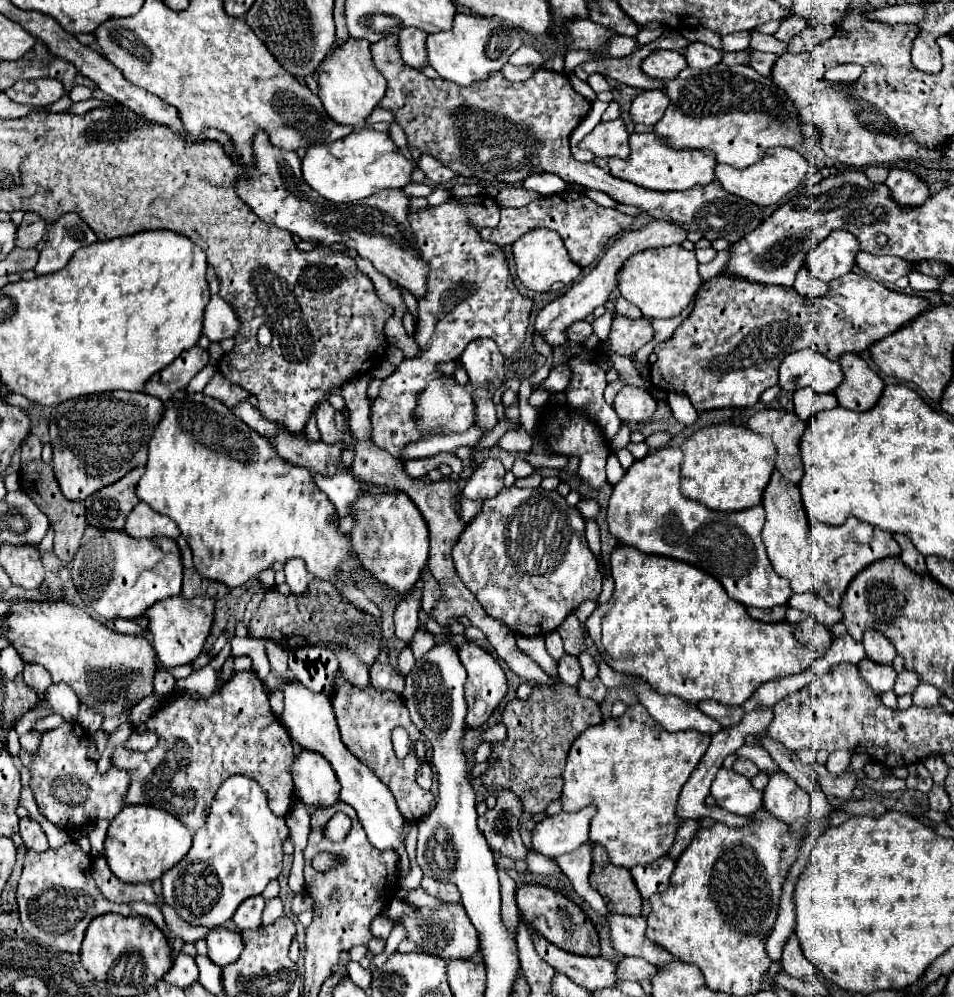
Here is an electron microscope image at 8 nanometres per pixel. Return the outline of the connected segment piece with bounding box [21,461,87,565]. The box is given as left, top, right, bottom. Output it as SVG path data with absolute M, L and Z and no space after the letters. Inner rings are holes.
M33 461L27 465L25 471L21 471L21 491L27 493L37 505L39 509L43 509L43 513L49 517L51 521L51 527L55 531L55 555L63 561L63 565L67 565L79 545L81 545L81 537L83 537L83 531L87 527L87 519L85 519L85 503L83 501L69 501L63 497L61 489L59 489L59 483L55 479L55 473L53 473L53 467L49 463L43 463L43 461Z

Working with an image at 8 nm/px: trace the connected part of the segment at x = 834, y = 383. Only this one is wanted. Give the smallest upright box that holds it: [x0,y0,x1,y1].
[779,349,843,393]

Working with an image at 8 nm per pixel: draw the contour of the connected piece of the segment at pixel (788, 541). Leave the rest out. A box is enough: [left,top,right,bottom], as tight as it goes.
[763,471,899,607]

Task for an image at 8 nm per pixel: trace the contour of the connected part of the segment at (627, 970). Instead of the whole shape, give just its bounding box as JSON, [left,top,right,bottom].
[619,957,657,981]

